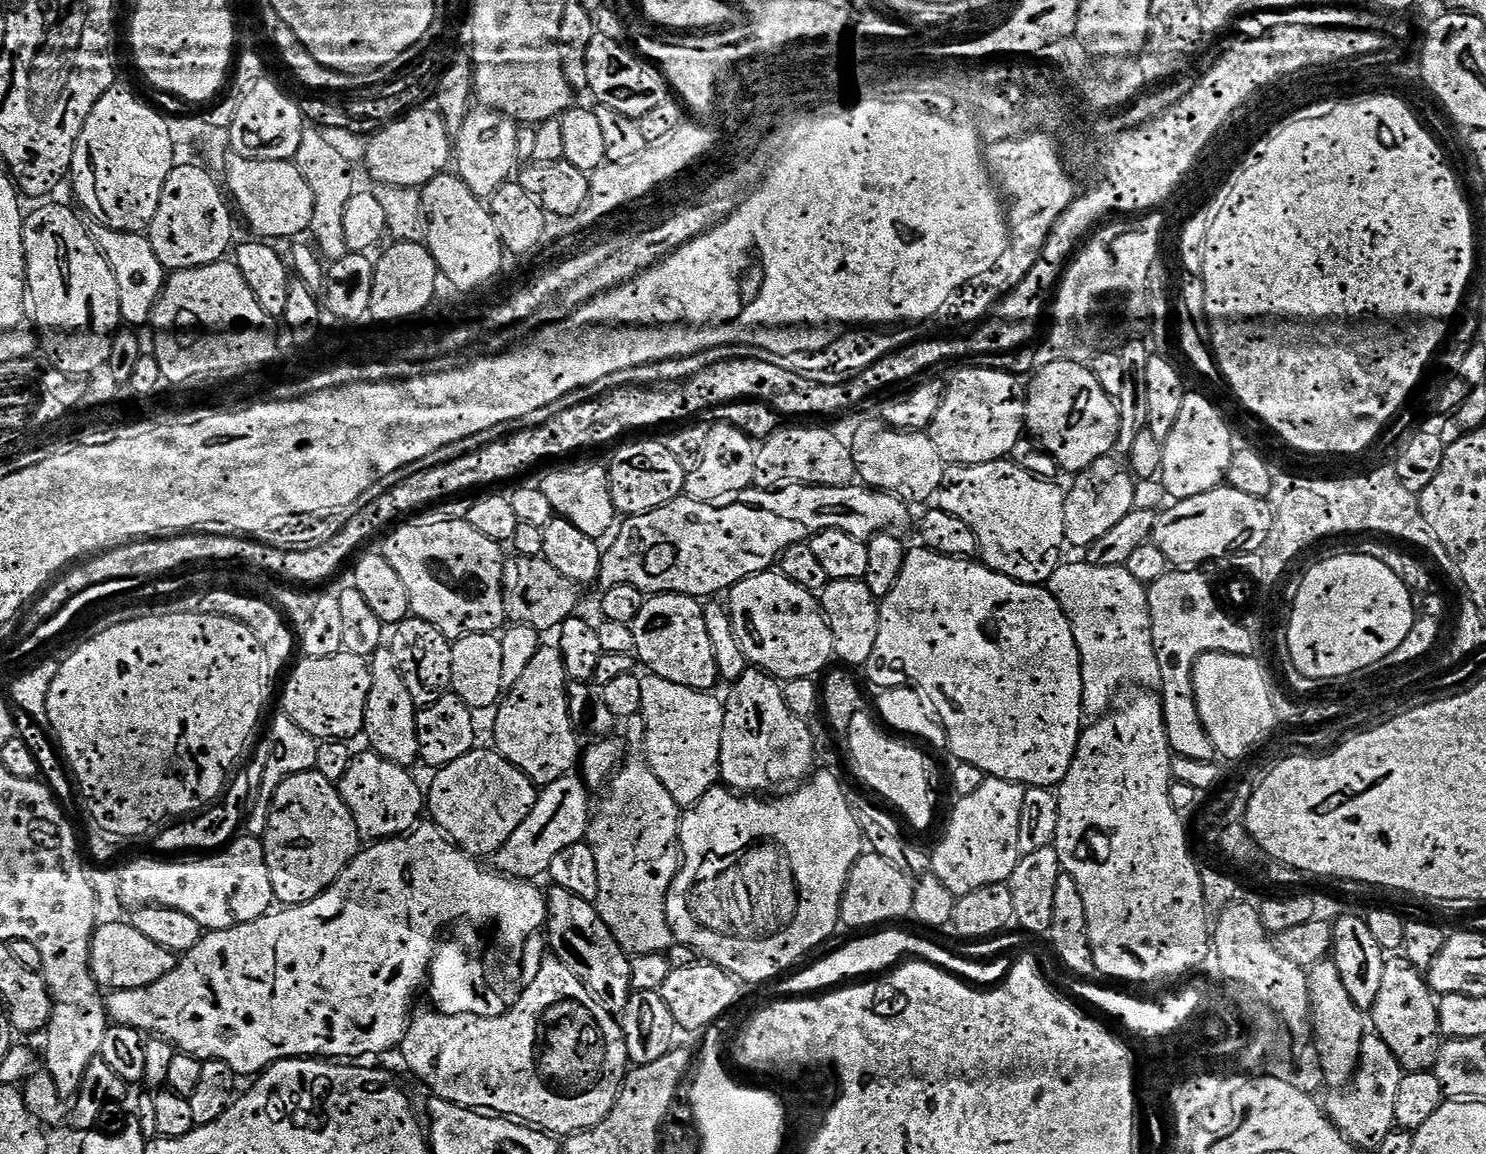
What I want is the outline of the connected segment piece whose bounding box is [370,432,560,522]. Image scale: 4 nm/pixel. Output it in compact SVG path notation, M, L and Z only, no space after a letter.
M520 432L517 436L504 436L477 452L468 452L449 464L440 464L437 468L428 468L409 475L397 487L389 487L382 498L371 505L371 512L377 522L392 520L396 512L408 512L411 508L420 508L423 504L432 504L443 496L452 496L455 492L464 492L467 488L480 488L483 484L500 484L503 480L512 480L519 474L520 468L528 468L536 459L544 460L551 452L560 448L560 440L552 432Z

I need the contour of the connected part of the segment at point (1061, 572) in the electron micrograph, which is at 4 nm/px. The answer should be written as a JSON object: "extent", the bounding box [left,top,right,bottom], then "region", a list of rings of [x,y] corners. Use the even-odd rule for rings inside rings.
{"extent":[1046,562,1160,717],"region":[[[1064,562],[1048,579],[1046,587],[1062,606],[1074,630],[1082,666],[1084,710],[1089,717],[1105,715],[1113,707],[1112,699],[1123,684],[1152,686],[1148,684],[1160,680],[1160,667],[1152,645],[1148,593],[1127,566]]]}

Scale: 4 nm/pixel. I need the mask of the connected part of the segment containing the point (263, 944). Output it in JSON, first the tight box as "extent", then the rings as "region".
{"extent":[106,822,473,1077],"region":[[[421,822],[411,832],[402,836],[393,836],[391,840],[372,842],[363,850],[357,852],[356,857],[344,868],[340,877],[326,889],[321,896],[316,896],[304,904],[293,904],[269,911],[267,916],[258,918],[249,924],[239,924],[221,932],[208,932],[201,935],[199,942],[189,952],[179,957],[177,966],[170,970],[158,982],[145,988],[122,988],[113,991],[107,997],[106,1007],[113,1025],[122,1028],[134,1028],[141,1034],[151,1034],[153,1037],[168,1041],[173,1049],[185,1052],[187,1056],[197,1056],[202,1062],[205,1060],[221,1060],[231,1066],[237,1077],[255,1077],[274,1062],[291,1058],[360,1058],[360,1034],[352,1032],[352,972],[356,970],[356,946],[358,940],[366,940],[366,932],[374,932],[374,922],[382,922],[382,916],[388,914],[390,908],[400,908],[402,904],[426,904],[426,918],[438,918],[438,882],[452,882],[450,892],[462,890],[468,880],[472,880],[473,857],[467,852],[460,851],[444,831],[431,822]]]}

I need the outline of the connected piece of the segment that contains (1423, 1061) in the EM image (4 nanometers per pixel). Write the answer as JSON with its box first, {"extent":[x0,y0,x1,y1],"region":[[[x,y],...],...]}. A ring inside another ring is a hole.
{"extent":[1370,954,1442,1072],"region":[[[1392,954],[1385,959],[1382,987],[1378,989],[1378,998],[1370,1009],[1370,1024],[1382,1042],[1390,1046],[1390,1054],[1398,1058],[1405,1072],[1427,1072],[1435,1065],[1436,1051],[1442,1043],[1437,1003],[1437,997],[1428,987],[1421,969],[1413,966],[1402,954]]]}

